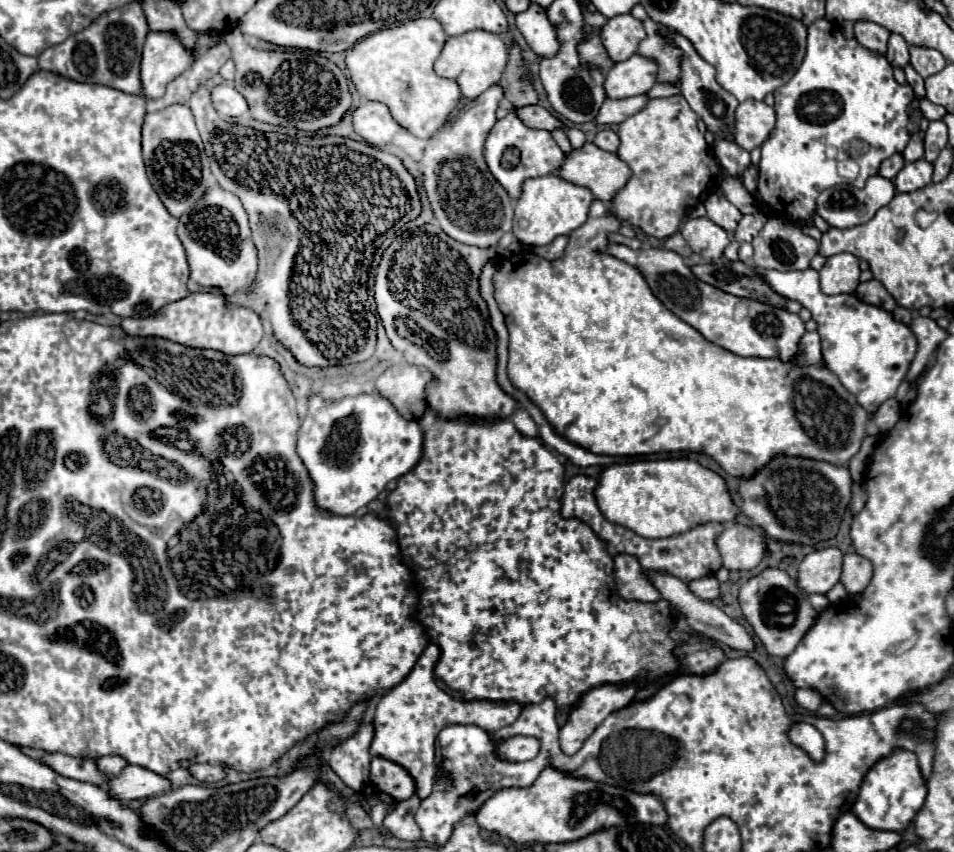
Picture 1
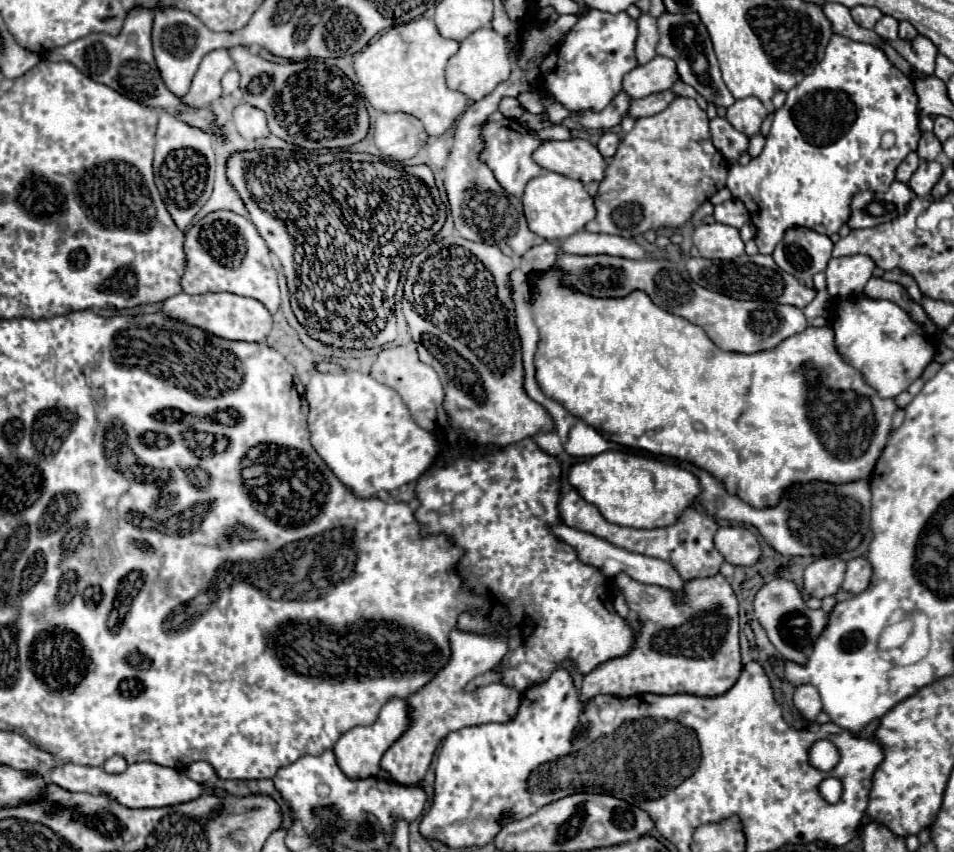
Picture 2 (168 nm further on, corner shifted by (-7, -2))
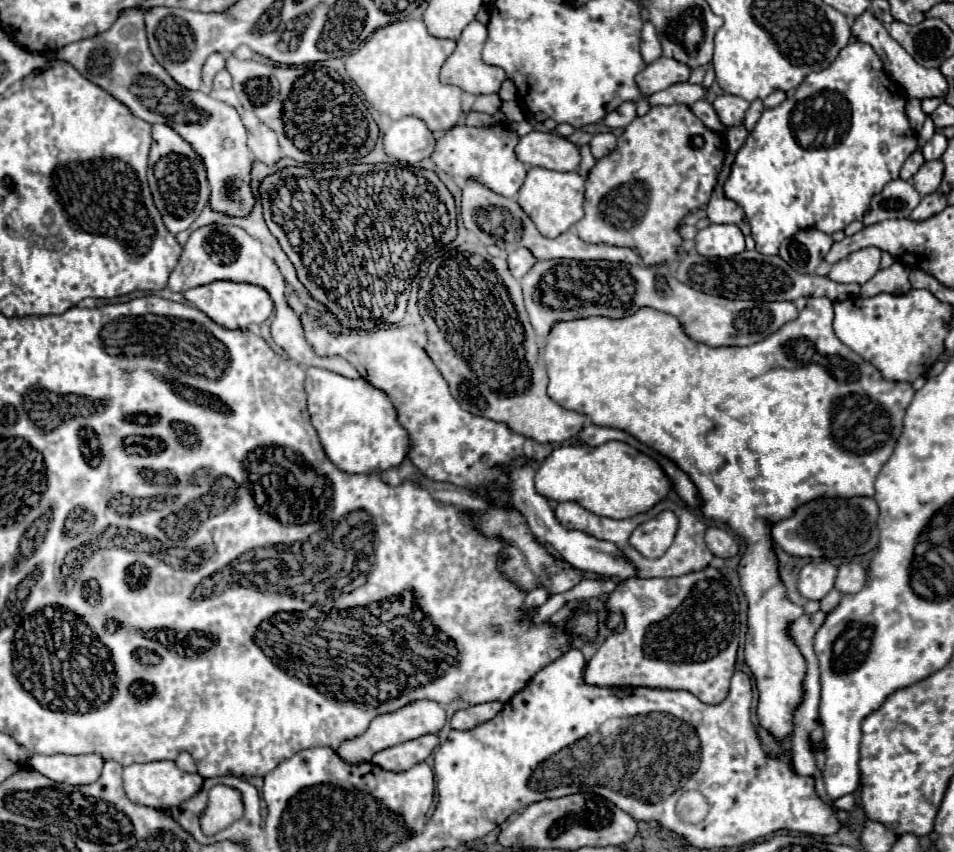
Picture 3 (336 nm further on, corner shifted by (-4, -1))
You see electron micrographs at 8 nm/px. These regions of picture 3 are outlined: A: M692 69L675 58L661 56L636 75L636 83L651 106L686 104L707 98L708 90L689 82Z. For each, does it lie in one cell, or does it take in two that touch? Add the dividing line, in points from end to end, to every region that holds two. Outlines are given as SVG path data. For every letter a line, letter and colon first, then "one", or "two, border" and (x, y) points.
A: two, border (688, 81), (673, 83), (646, 98)

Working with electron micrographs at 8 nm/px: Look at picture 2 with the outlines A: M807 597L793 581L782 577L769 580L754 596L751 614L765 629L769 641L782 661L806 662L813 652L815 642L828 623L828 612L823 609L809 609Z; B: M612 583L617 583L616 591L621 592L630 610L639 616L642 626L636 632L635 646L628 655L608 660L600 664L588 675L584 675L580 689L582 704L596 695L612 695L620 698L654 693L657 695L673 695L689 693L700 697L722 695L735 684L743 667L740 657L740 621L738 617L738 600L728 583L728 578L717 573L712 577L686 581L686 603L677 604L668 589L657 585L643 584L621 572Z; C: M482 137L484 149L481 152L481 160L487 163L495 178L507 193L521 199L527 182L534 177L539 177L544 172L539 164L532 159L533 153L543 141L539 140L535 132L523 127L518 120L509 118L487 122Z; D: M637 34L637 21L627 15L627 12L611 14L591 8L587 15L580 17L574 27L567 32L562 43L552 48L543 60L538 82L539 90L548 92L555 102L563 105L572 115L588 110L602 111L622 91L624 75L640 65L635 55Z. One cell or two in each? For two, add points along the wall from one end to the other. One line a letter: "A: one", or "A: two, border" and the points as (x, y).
A: one
B: one
C: one
D: one

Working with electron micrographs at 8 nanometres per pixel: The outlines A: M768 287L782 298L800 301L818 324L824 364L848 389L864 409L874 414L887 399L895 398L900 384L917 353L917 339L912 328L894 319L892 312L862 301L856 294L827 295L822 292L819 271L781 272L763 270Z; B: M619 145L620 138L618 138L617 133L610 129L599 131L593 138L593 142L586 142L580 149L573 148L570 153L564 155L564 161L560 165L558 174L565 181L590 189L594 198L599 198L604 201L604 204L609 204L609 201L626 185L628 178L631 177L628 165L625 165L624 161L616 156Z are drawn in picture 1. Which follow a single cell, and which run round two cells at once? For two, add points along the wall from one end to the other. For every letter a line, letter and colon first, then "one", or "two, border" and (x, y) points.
A: one
B: two, border (592, 142), (604, 150), (615, 153)

